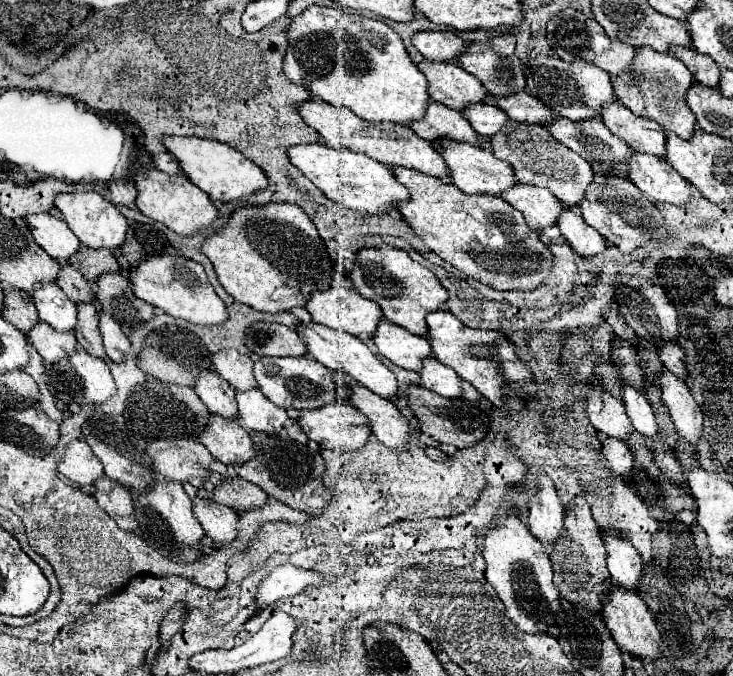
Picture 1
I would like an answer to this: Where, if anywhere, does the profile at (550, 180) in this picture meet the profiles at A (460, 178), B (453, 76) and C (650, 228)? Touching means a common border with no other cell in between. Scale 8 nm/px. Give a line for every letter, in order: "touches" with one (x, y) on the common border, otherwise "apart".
A: touches (507, 162)
B: apart
C: touches (586, 188)

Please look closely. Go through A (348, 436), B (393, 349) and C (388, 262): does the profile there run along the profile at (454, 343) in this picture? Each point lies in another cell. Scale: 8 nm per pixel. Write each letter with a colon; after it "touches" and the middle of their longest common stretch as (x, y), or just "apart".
A: apart
B: touches (430, 345)
C: touches (425, 320)

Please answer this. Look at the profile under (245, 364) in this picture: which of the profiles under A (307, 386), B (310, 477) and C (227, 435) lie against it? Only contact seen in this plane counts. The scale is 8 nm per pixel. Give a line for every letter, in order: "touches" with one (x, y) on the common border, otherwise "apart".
A: touches (253, 375)
B: apart
C: apart

